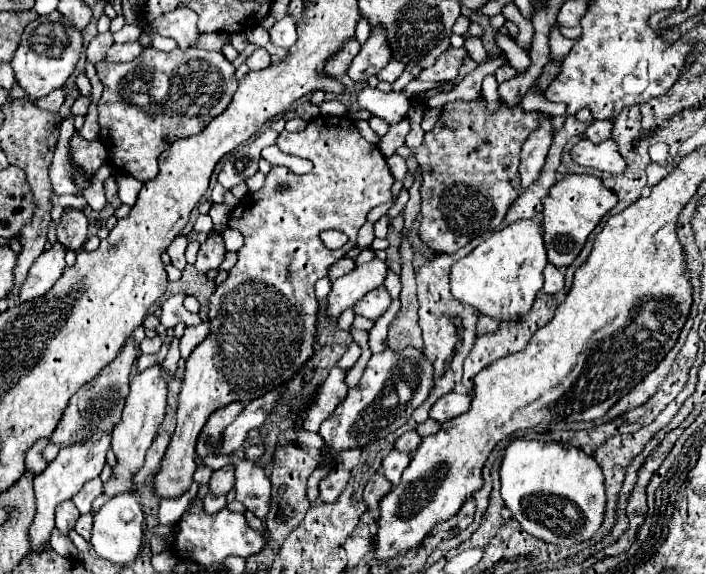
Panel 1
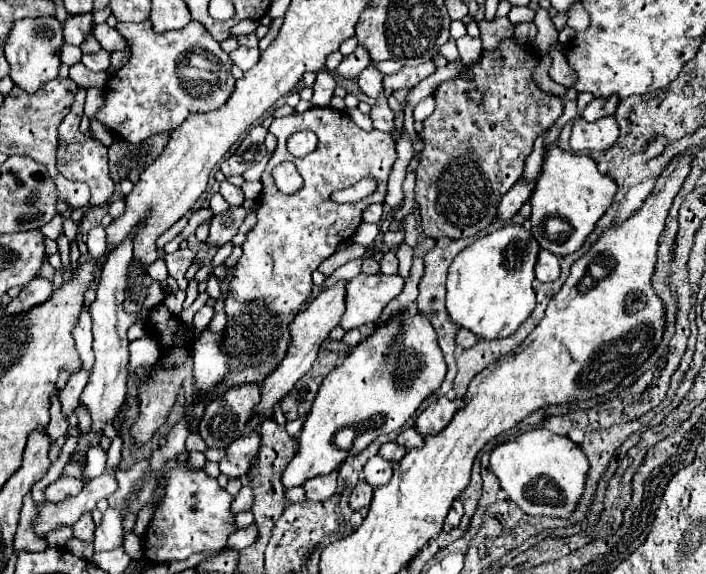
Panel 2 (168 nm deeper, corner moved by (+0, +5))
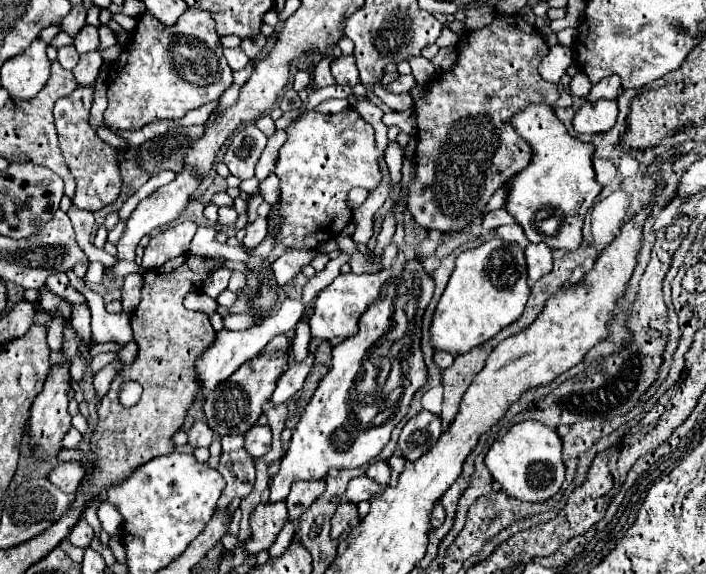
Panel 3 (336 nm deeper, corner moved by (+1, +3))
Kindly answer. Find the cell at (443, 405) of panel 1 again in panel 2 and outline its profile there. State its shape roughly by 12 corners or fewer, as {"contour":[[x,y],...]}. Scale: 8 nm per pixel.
{"contour":[[440,397],[432,401],[416,419],[418,431],[426,435],[440,433],[458,403]]}

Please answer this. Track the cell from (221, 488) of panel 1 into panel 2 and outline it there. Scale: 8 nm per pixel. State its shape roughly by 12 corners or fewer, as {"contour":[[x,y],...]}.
{"contour":[[248,433],[226,449],[220,473],[238,479],[248,473],[260,449],[260,435]]}

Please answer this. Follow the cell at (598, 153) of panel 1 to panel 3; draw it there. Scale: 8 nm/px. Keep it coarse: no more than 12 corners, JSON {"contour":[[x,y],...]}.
{"contour":[[585,101],[575,113],[577,133],[603,133],[615,125],[617,101]]}

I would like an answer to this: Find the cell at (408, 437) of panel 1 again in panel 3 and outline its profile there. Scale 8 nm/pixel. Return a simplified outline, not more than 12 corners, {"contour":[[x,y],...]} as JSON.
{"contour":[[387,461],[369,465],[365,475],[379,485],[389,483]]}

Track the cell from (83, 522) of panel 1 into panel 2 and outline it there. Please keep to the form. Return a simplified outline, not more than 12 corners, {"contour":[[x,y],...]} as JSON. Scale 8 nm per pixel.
{"contour":[[84,513],[74,525],[74,537],[92,541],[92,513]]}

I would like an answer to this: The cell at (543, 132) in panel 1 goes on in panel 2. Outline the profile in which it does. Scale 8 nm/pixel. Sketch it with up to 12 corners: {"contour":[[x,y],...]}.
{"contour":[[526,179],[502,197],[498,219],[506,221],[518,213],[532,193]]}

